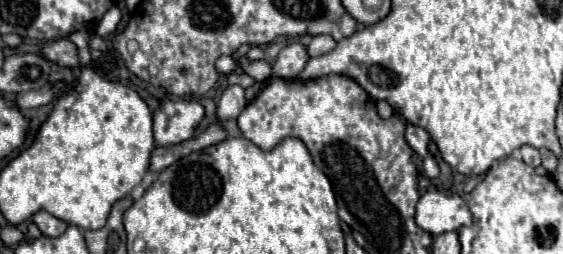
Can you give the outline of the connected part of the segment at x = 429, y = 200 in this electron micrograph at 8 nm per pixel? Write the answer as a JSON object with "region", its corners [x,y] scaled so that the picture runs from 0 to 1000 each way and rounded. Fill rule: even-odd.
{"region":[[[757,756],[739,803],[739,882],[767,929],[838,882],[838,843],[813,764]]]}

